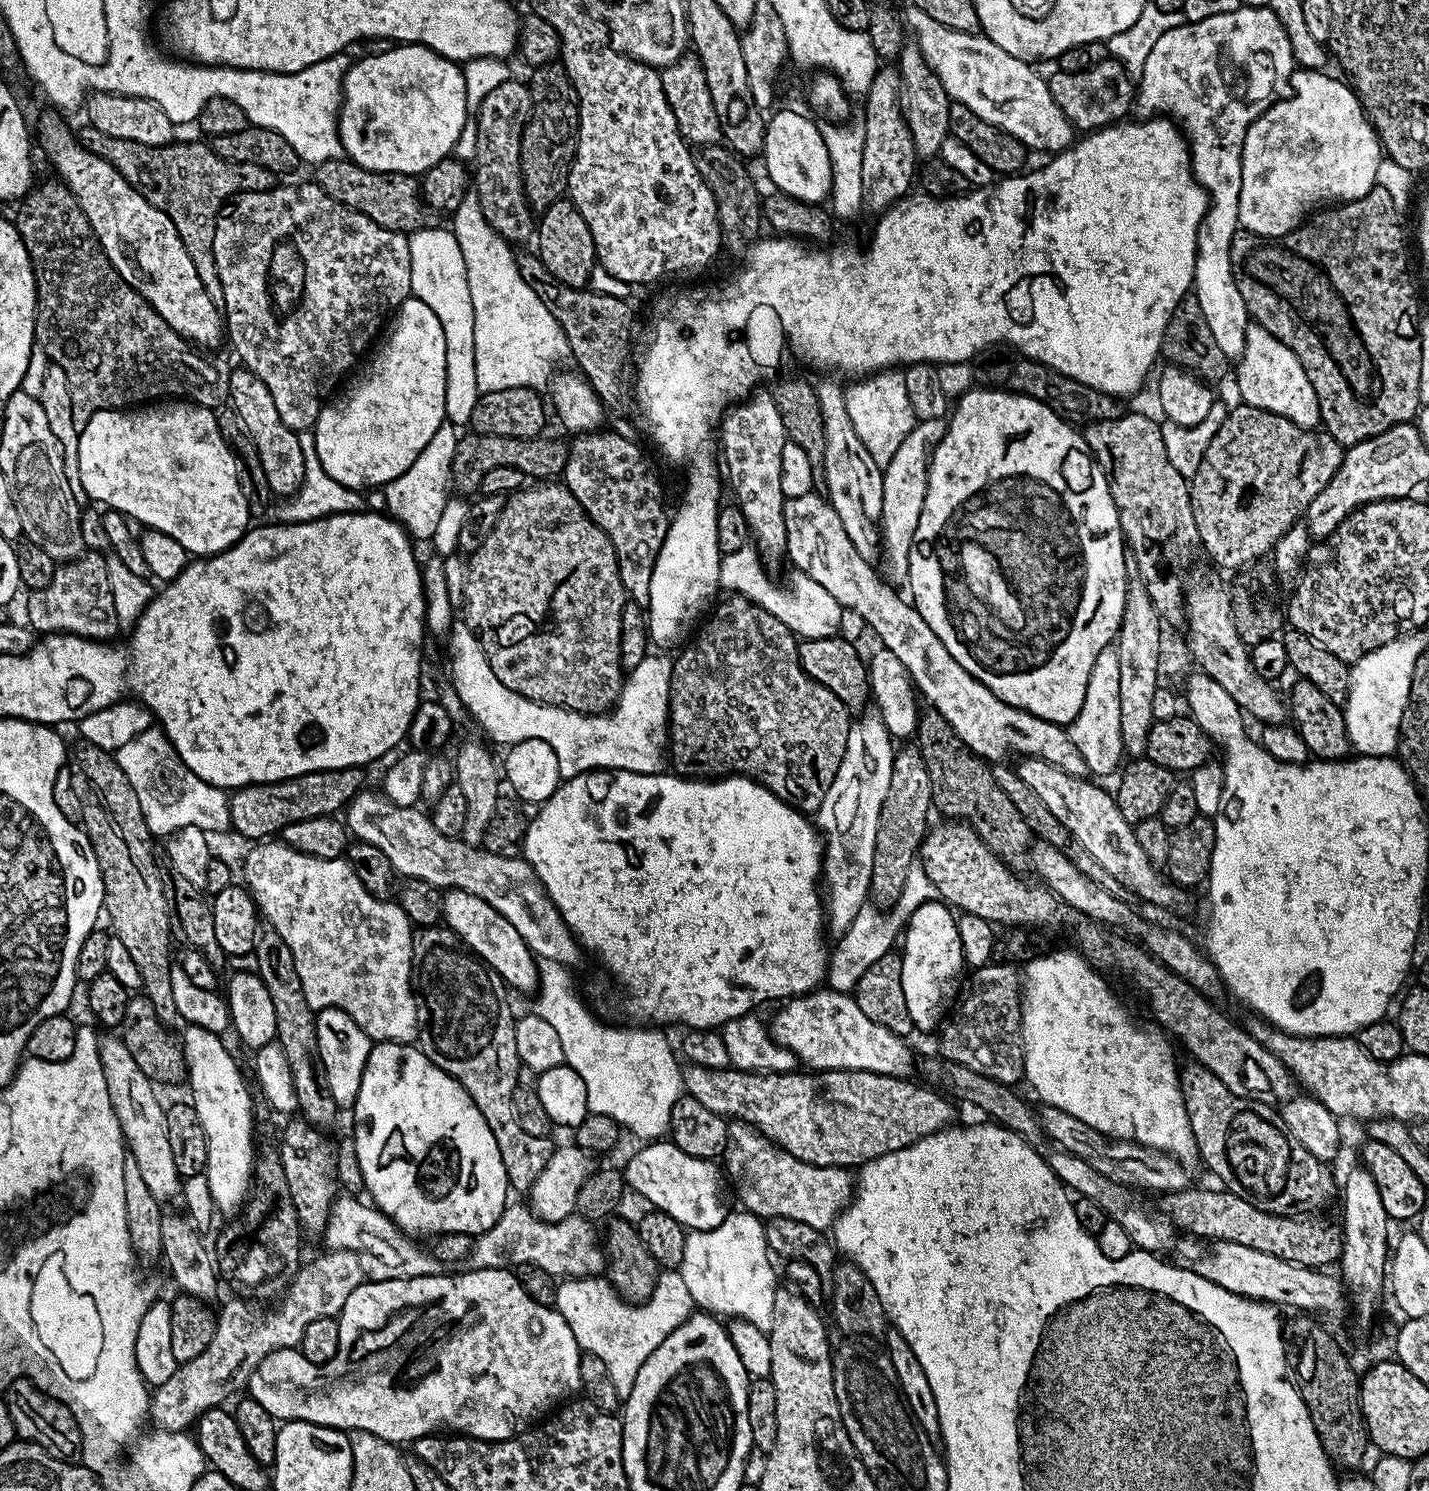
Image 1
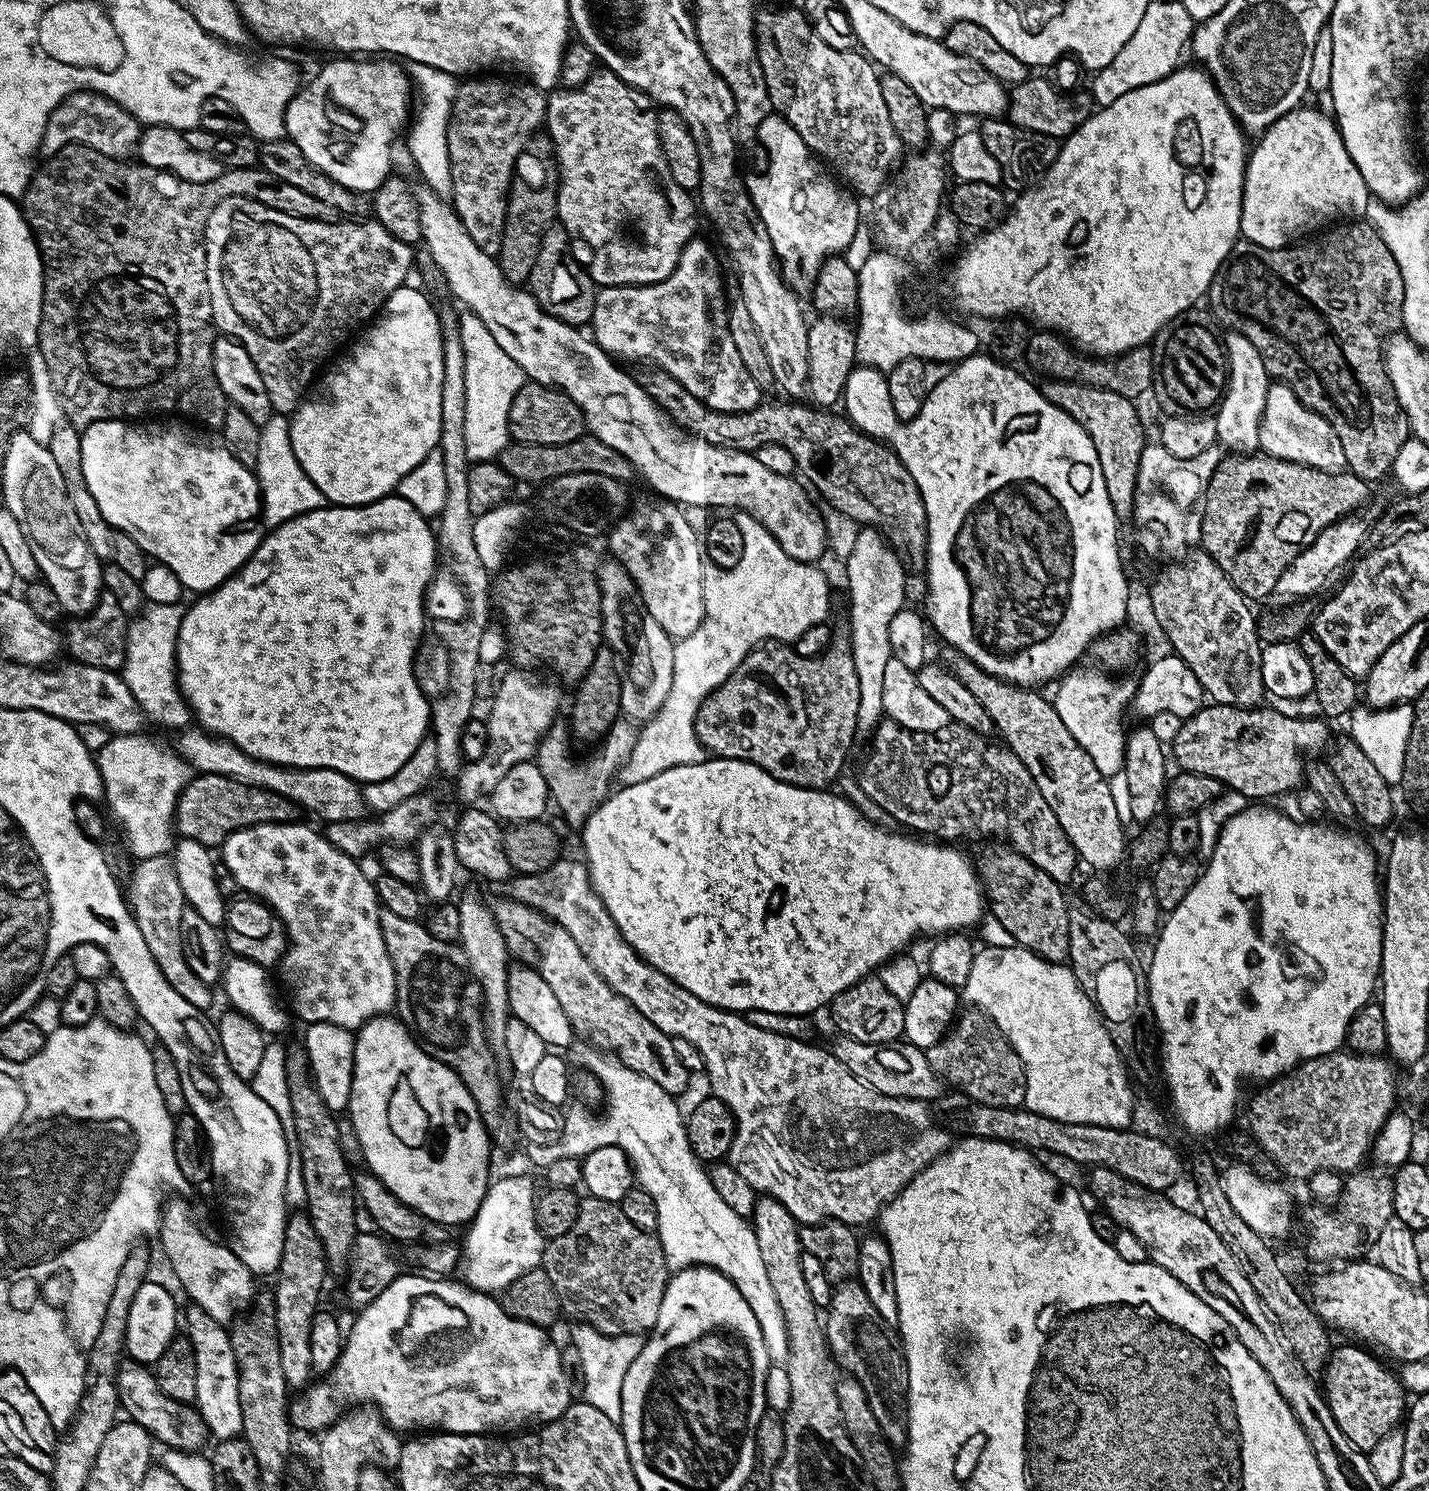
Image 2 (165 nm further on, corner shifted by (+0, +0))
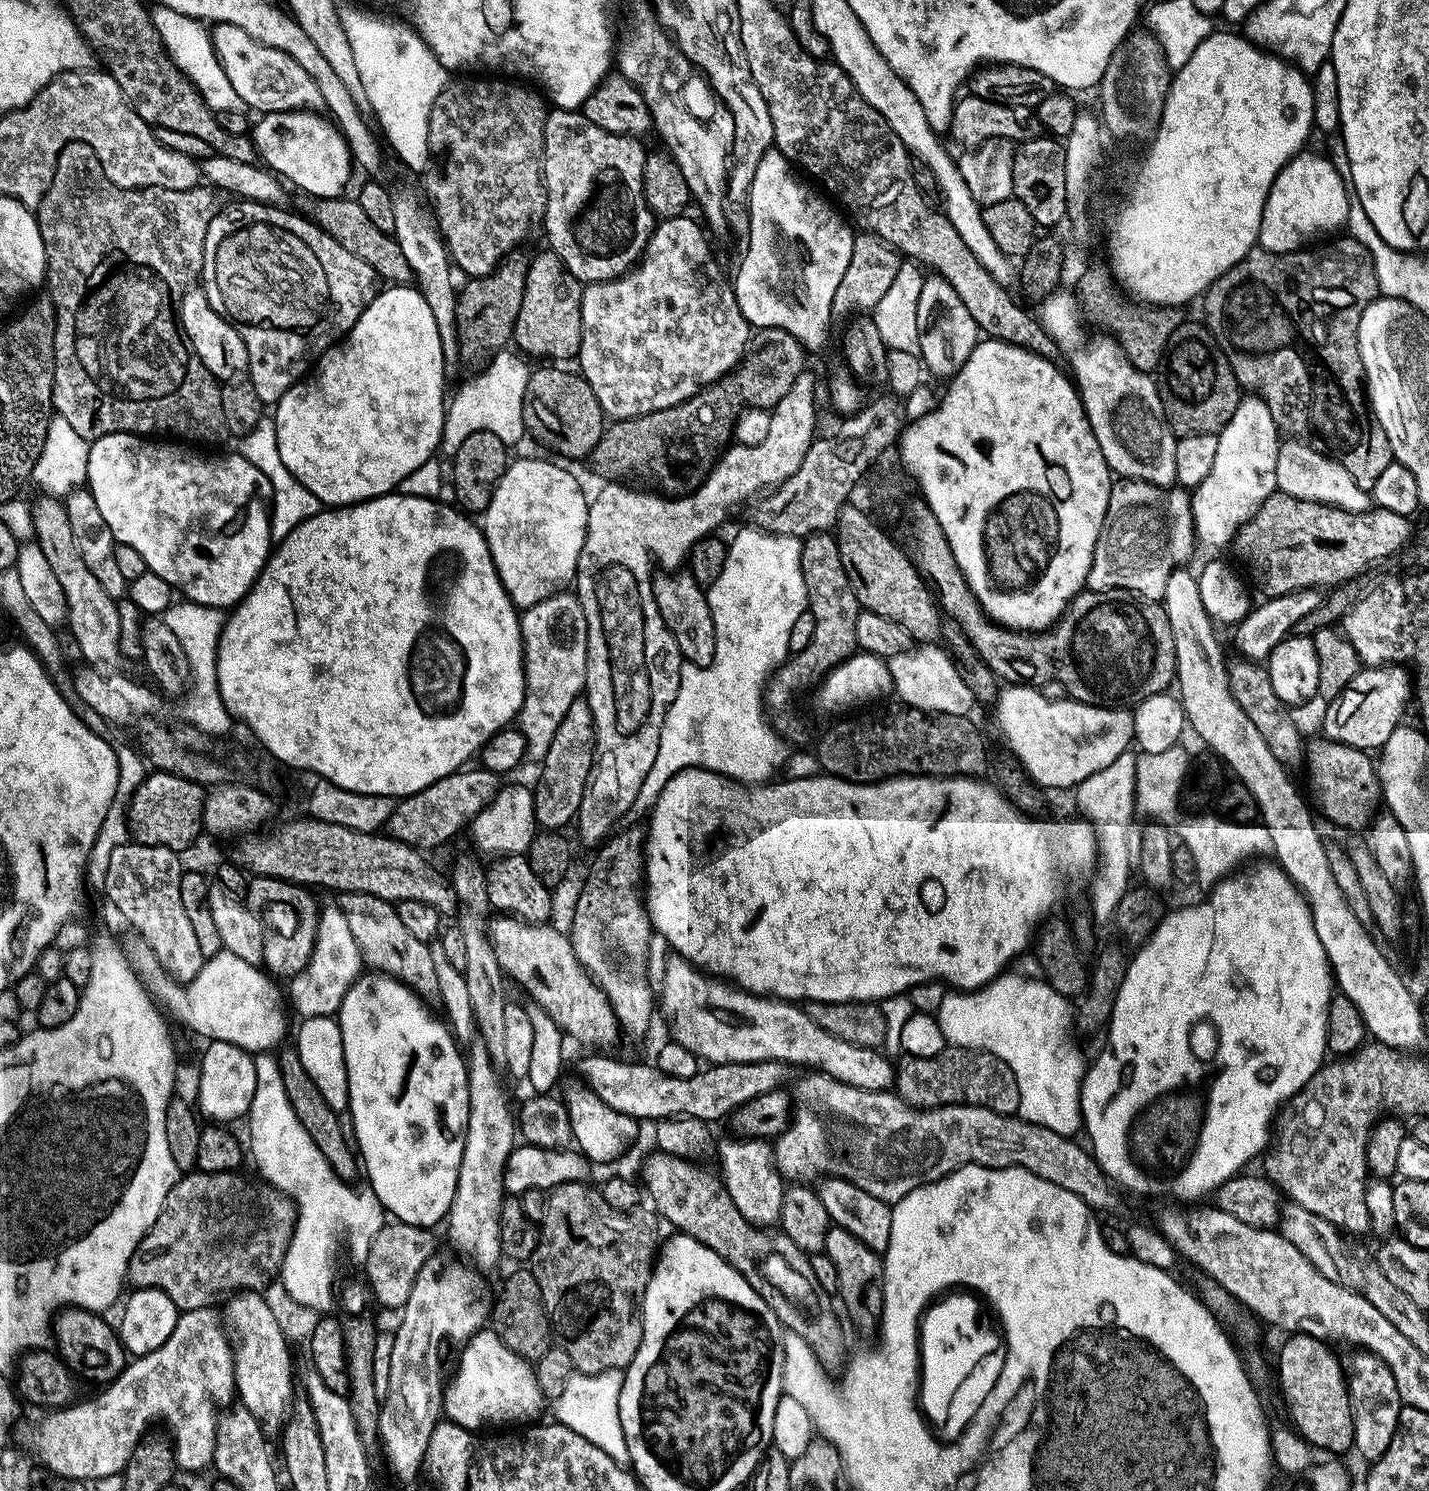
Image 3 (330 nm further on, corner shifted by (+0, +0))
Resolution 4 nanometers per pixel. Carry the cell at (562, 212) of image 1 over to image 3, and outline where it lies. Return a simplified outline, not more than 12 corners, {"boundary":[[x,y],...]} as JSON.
{"boundary":[[551,250],[531,257],[514,344],[579,357],[581,285]]}

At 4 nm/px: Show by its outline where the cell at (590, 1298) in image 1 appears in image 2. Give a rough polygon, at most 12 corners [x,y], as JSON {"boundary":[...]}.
{"boundary":[[583,1322],[583,1399],[619,1421],[622,1382],[640,1336],[607,1336]]}

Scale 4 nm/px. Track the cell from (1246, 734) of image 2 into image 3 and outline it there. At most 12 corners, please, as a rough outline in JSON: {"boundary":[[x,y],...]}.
{"boundary":[[1337,740],[1306,748],[1311,803],[1363,833],[1382,804],[1377,765]]}

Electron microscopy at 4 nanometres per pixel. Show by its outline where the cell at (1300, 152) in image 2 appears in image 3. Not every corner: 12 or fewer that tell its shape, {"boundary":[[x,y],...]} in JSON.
{"boundary":[[1311,150],[1274,178],[1264,251],[1347,225],[1349,185]]}

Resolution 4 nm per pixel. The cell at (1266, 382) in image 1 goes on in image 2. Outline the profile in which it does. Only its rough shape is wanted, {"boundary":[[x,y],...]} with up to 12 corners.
{"boundary":[[1269,383],[1259,449],[1318,470],[1347,469],[1334,426]]}

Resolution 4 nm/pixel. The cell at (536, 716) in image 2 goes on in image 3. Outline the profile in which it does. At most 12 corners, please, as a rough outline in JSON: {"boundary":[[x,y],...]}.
{"boundary":[[561,590],[520,616],[527,759],[581,699],[588,627]]}

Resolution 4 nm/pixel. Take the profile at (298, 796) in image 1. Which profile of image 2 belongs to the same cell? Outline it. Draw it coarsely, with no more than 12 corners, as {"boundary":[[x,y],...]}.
{"boundary":[[196,774],[174,828],[216,850],[230,834],[291,824],[290,798],[222,774]]}

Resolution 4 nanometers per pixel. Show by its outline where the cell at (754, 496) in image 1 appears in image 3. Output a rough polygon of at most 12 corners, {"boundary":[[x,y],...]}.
{"boundary":[[688,214],[581,291],[605,417],[681,404],[750,325]]}

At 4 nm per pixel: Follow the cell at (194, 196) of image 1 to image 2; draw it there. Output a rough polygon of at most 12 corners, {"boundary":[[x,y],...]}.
{"boundary":[[85,144],[24,221],[67,423],[223,429],[204,231],[264,168],[186,182]]}

